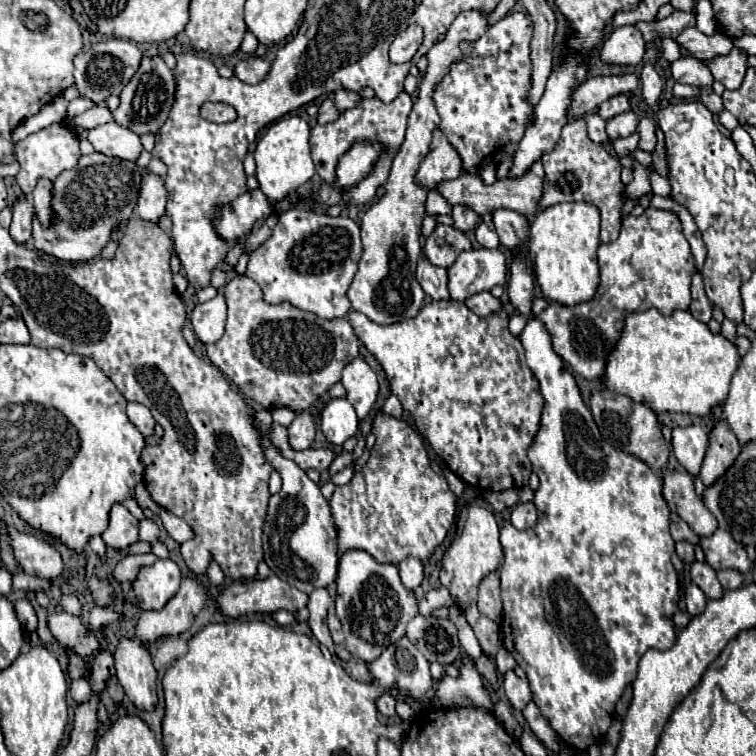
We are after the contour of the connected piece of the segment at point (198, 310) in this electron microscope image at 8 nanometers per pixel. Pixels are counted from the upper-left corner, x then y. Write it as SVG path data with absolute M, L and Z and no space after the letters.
M222 291L206 303L198 303L192 309L192 317L190 323L194 327L196 337L204 343L216 343L222 335L224 335L224 325L226 325L227 307L224 303L224 295Z

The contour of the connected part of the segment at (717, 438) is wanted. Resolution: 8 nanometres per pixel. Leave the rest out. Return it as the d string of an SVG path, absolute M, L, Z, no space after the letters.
M720 419L712 429L710 429L710 441L708 441L708 451L700 469L700 477L706 487L710 487L738 457L740 453L740 443L732 431L728 431L728 423Z

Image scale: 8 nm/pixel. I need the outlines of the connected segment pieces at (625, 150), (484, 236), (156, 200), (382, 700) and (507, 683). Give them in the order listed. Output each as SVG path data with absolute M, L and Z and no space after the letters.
M632 133L632 135L628 135L628 137L614 139L614 141L612 141L612 147L614 147L614 151L616 151L620 157L630 155L630 153L638 147L638 135Z
M482 221L478 227L476 227L476 241L482 245L482 247L488 247L488 249L496 249L500 245L498 241L498 235L496 235L496 229L490 221Z
M144 173L142 177L142 189L138 197L138 215L146 221L158 221L164 215L166 209L166 187L162 183L162 177Z
M384 693L384 695L380 695L378 699L376 699L376 707L378 707L378 711L382 713L382 715L386 715L386 717L392 717L392 715L396 715L396 711L394 711L394 697L390 697L388 693Z
M512 669L504 673L504 677L502 677L502 685L504 685L506 697L508 697L508 701L512 703L514 709L524 709L526 703L532 699L528 681L526 681L526 679L520 679Z

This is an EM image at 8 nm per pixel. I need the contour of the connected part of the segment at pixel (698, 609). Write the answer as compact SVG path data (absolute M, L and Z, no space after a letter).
M688 585L686 587L686 593L684 593L684 601L686 601L686 609L688 613L694 617L694 615L700 615L706 607L706 595L702 593L702 589L698 585Z

